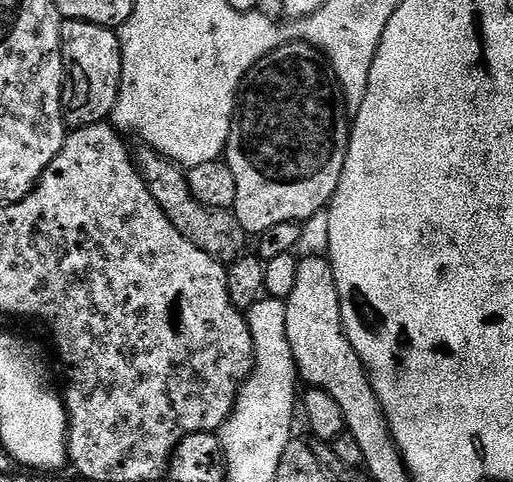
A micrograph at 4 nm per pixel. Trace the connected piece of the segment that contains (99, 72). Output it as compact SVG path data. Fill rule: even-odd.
M63 20L63 119L68 129L104 123L114 113L121 90L123 58L118 31L84 20Z

